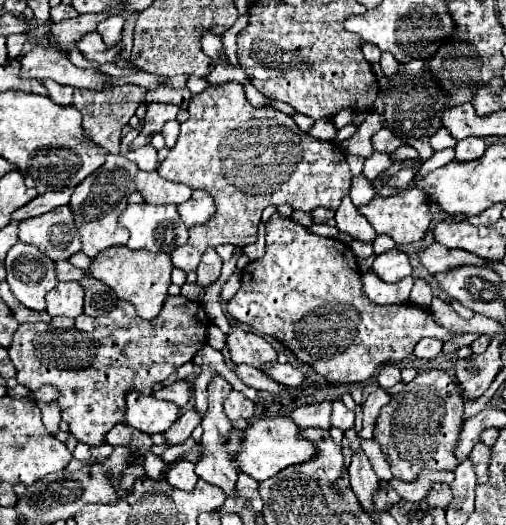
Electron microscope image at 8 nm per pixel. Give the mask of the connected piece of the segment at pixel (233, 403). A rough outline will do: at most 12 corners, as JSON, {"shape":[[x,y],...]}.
{"shape":[[231,391],[223,403],[233,423],[253,419],[255,403],[239,391]]}

